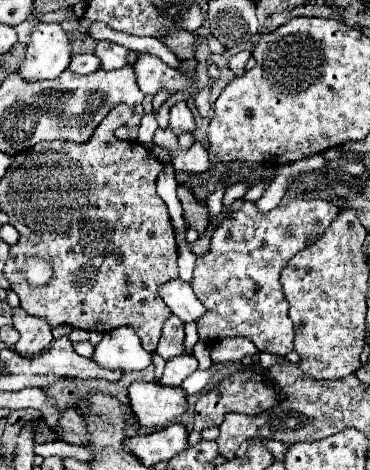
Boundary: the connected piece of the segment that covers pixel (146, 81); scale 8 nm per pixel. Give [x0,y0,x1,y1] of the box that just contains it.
[133,52,187,94]

